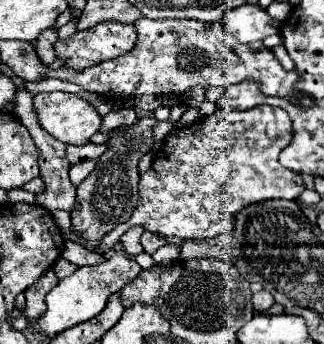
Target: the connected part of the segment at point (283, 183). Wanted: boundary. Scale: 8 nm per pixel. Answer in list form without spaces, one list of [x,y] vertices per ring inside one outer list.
[[[270,105],[248,111],[216,109],[214,115],[188,127],[176,127],[164,139],[152,167],[140,175],[138,207],[126,223],[104,235],[104,249],[110,251],[130,227],[144,227],[162,237],[210,239],[232,233],[238,211],[252,203],[296,199],[304,191],[304,181],[300,173],[284,169],[278,161],[278,153],[290,139],[288,113]]]

